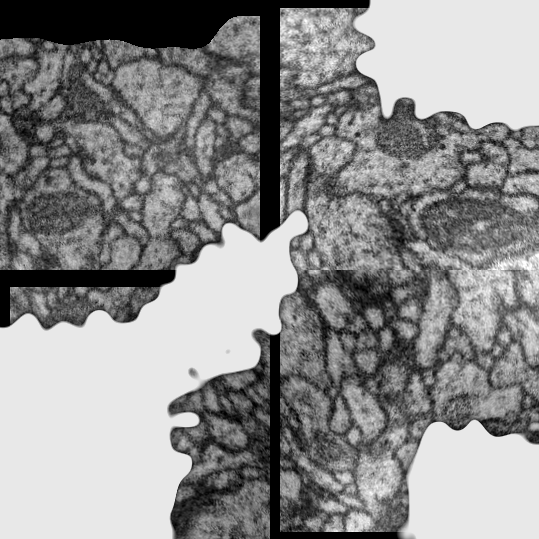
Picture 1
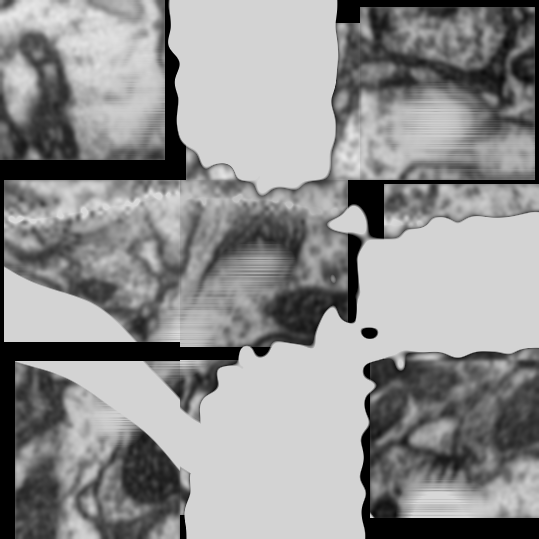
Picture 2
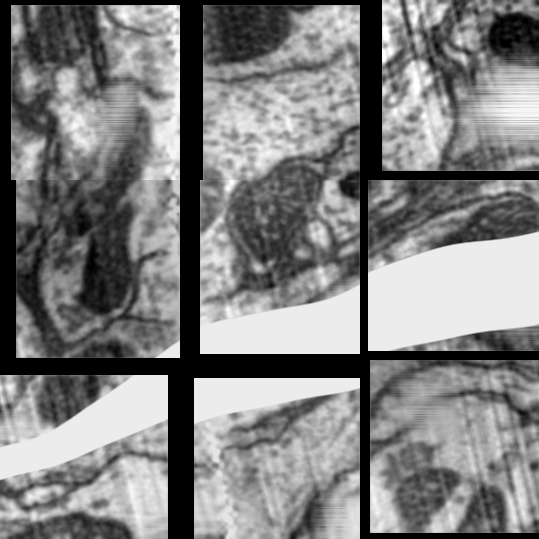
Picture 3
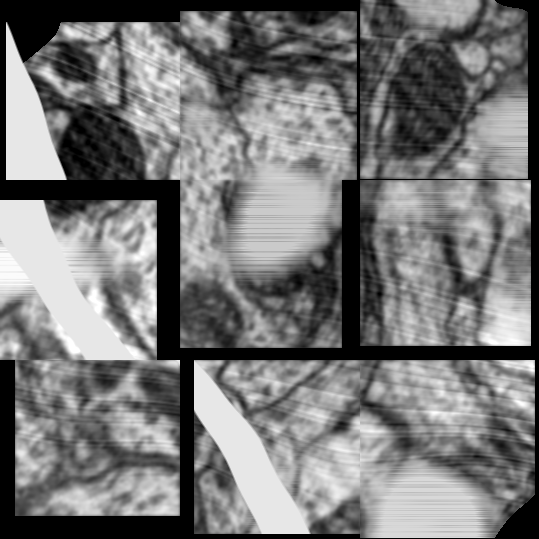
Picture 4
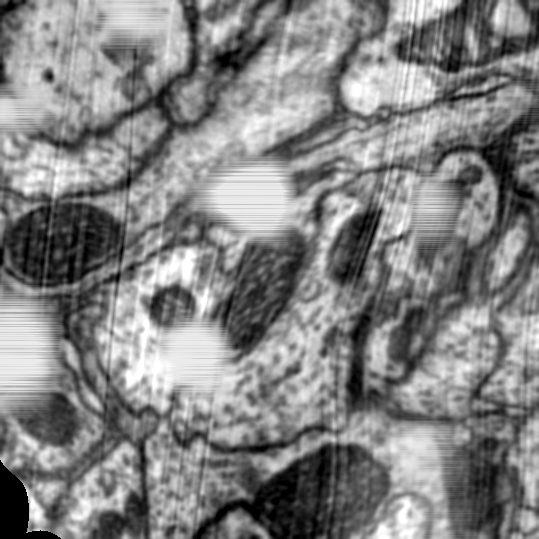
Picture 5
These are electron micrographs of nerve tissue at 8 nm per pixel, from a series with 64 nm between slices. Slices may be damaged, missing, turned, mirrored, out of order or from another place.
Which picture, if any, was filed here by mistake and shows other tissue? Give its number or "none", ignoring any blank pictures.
1

